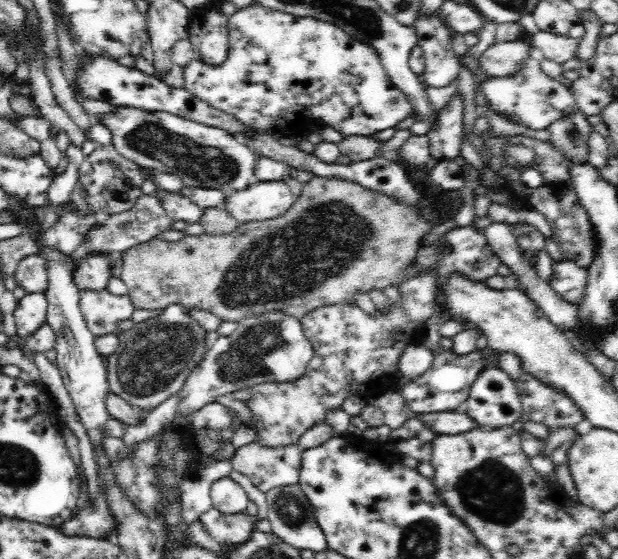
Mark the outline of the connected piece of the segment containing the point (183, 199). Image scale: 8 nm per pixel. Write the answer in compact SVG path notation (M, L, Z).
M157 188L154 194L160 198L168 218L188 224L200 223L204 208L198 207L188 197L180 195L180 192L167 192L160 188Z

